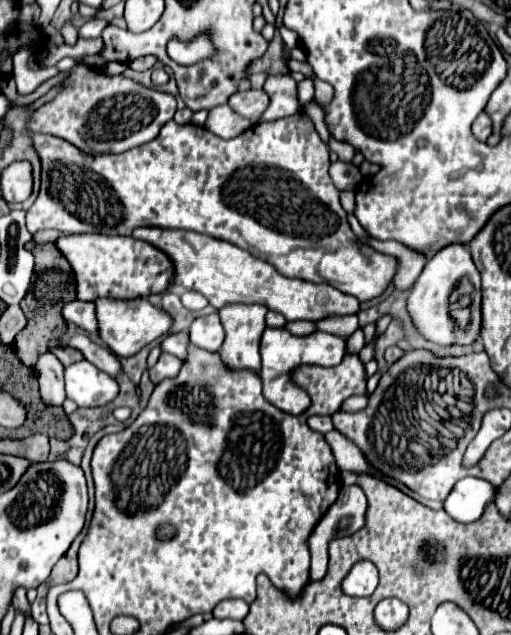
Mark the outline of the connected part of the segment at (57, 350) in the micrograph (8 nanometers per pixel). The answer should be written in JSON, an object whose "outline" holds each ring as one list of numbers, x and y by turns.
{"outline":[[50,341,50,343,48,343,48,351,50,351,50,353,54,353,54,355,58,357,58,361,62,361,62,365,64,365,64,367,84,359,80,351,70,349,70,347,68,347,66,343,62,343,62,341]]}

